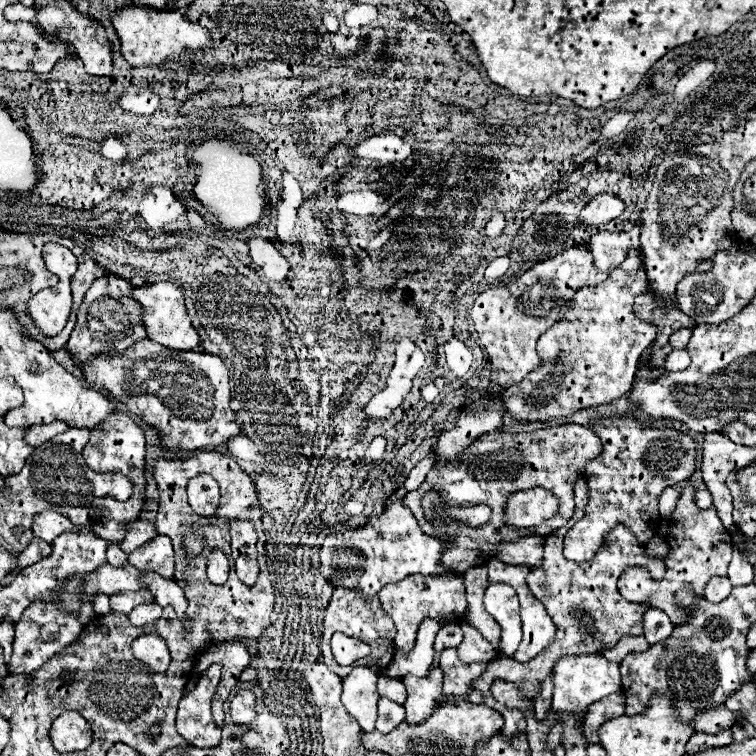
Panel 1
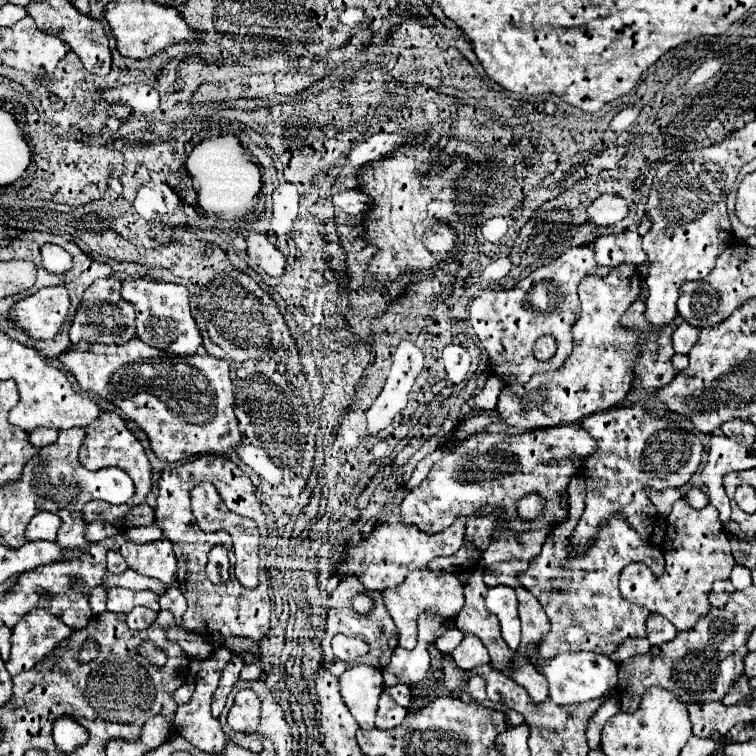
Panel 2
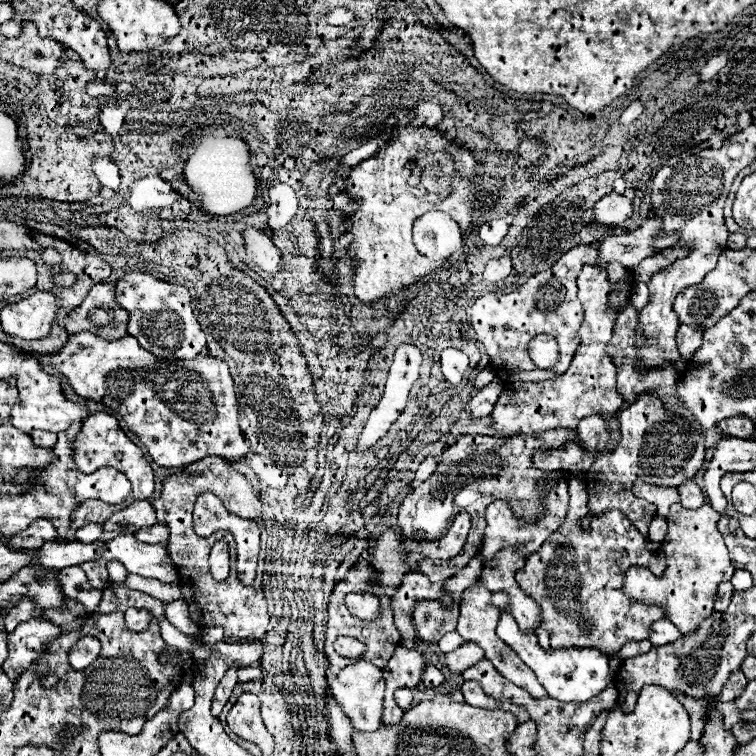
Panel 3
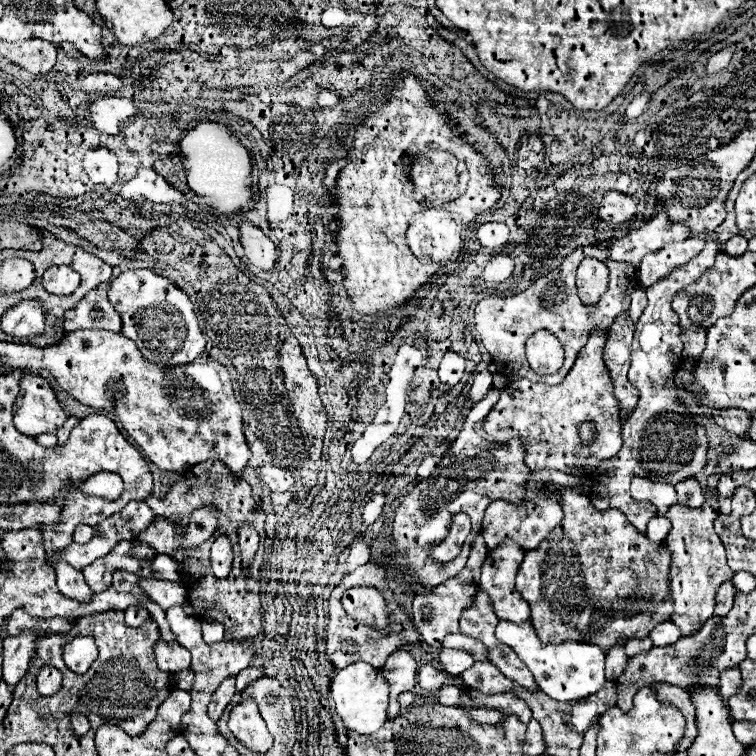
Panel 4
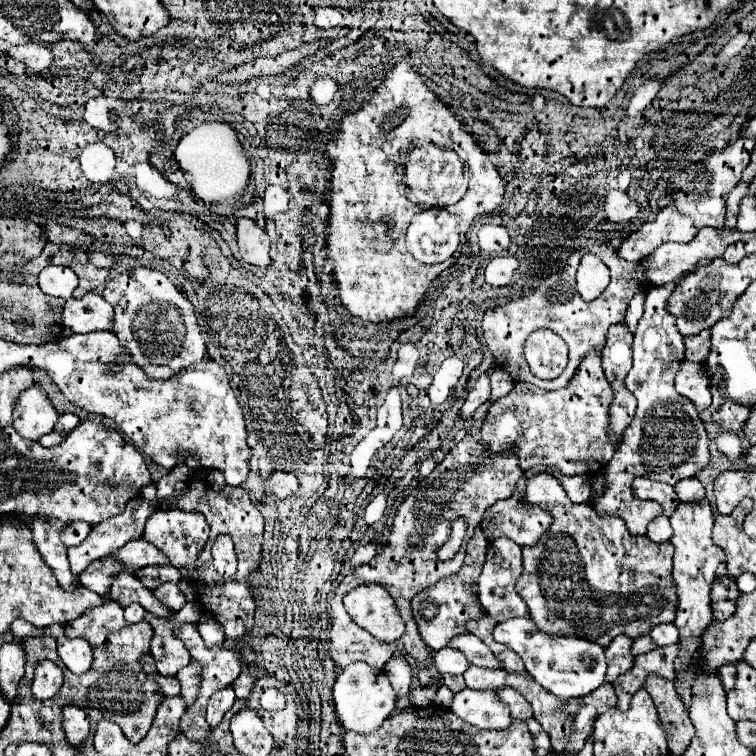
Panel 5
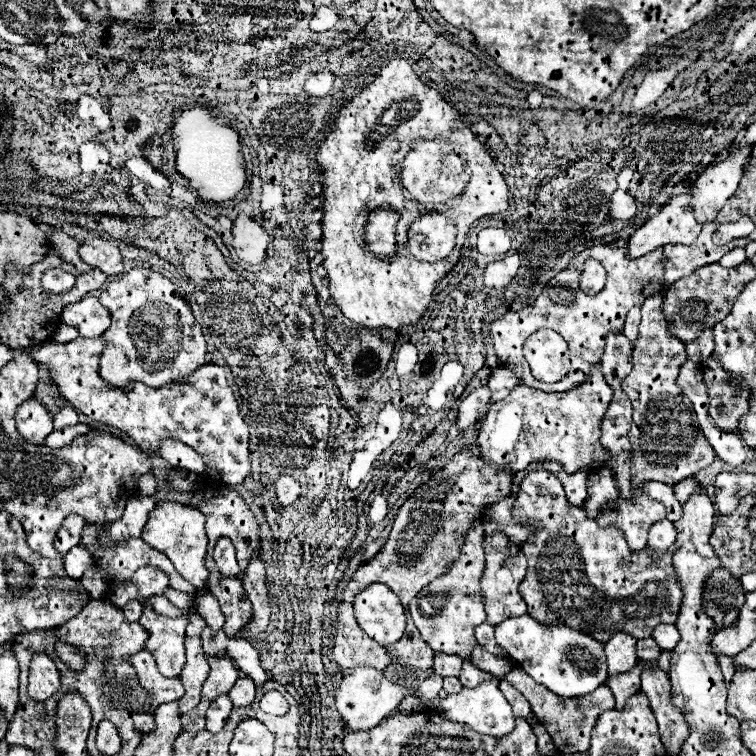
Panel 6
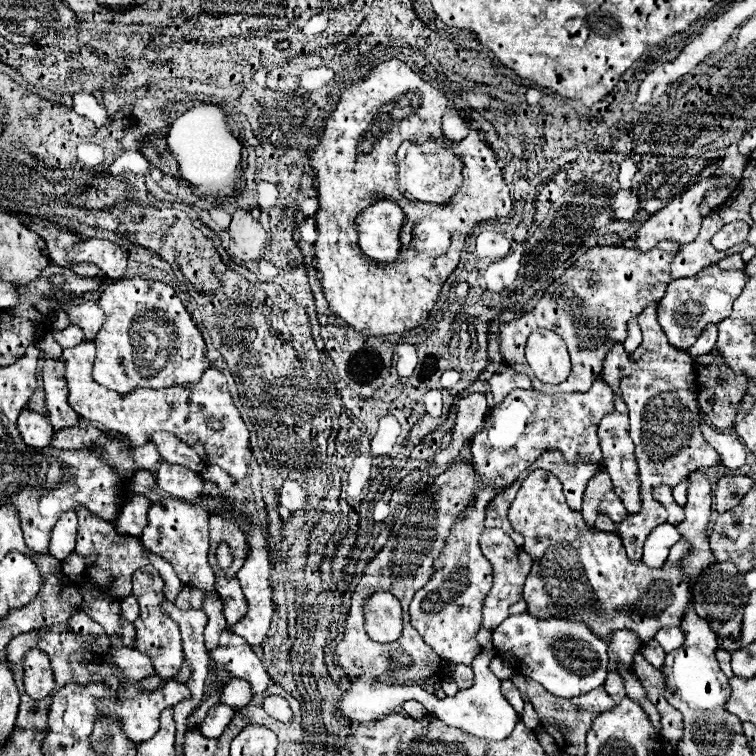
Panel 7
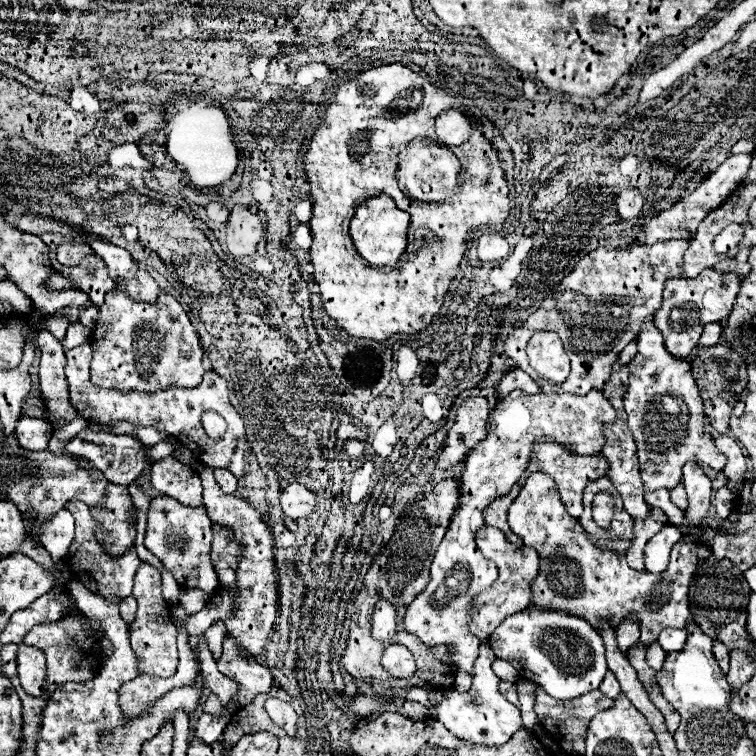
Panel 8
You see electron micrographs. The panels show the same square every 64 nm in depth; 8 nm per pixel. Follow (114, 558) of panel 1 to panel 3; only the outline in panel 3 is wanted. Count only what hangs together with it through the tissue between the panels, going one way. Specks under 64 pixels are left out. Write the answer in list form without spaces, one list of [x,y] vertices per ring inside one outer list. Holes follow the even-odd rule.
[[[112,560],[112,562],[108,562],[108,574],[110,574],[112,582],[124,582],[124,574],[128,574],[128,572],[126,572],[124,564],[120,564],[118,560]]]

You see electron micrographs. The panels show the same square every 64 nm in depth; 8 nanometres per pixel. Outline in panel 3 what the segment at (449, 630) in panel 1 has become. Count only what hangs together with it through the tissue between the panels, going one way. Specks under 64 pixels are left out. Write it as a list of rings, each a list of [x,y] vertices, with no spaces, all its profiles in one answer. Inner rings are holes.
[[[448,632],[448,634],[444,634],[444,638],[440,638],[440,642],[438,642],[438,648],[440,648],[440,652],[452,652],[452,650],[456,650],[456,646],[462,646],[464,644],[464,638],[458,634],[458,632]]]

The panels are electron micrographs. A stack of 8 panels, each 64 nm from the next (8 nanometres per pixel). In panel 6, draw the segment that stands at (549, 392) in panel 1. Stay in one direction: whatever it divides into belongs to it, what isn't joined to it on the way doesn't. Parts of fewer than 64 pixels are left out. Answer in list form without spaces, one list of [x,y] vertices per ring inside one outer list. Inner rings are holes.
[[[588,258],[584,262],[584,270],[580,274],[580,290],[586,296],[594,296],[594,294],[598,294],[604,288],[606,279],[607,275],[604,266],[598,260]],[[598,364],[590,368],[584,384],[566,392],[548,394],[524,384],[516,386],[508,398],[488,408],[476,442],[480,456],[492,464],[510,464],[514,472],[544,460],[558,462],[568,474],[580,470],[594,472],[610,458],[608,450],[600,444],[600,426],[612,394]]]

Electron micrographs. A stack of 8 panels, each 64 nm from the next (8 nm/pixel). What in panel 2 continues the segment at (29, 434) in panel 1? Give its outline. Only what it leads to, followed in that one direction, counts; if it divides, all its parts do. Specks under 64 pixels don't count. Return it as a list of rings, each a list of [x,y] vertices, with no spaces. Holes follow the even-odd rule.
[[[36,428],[36,430],[30,432],[30,444],[36,446],[36,448],[48,446],[56,438],[58,438],[58,430],[52,430],[52,428]]]

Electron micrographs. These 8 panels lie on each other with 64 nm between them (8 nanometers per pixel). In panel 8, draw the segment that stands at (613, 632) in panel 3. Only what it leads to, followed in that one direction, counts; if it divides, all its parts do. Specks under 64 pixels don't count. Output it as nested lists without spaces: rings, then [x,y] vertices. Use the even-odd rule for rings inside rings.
[[[534,472],[522,486],[518,498],[508,510],[508,524],[524,540],[524,546],[534,548],[540,556],[538,574],[530,584],[532,606],[554,608],[550,604],[568,604],[562,612],[586,620],[596,630],[606,624],[616,628],[630,612],[634,612],[640,618],[642,644],[646,646],[658,638],[660,630],[686,626],[686,618],[690,618],[688,586],[696,570],[696,562],[710,556],[710,538],[716,534],[716,530],[706,530],[704,526],[704,534],[688,534],[688,538],[698,538],[698,544],[686,540],[674,544],[672,560],[664,572],[638,572],[614,550],[594,546],[580,520],[566,514],[556,482],[542,472]],[[614,608],[618,608],[622,616],[618,616]]]

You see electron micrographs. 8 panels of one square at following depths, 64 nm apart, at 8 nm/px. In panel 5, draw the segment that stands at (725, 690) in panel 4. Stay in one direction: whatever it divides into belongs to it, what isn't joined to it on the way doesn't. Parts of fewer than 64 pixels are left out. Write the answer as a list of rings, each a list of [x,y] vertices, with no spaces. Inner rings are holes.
[[[732,664],[732,666],[722,666],[722,668],[718,670],[718,676],[720,676],[720,680],[722,680],[724,690],[730,692],[730,690],[734,688],[734,684],[736,684],[736,666],[734,666],[734,664]]]

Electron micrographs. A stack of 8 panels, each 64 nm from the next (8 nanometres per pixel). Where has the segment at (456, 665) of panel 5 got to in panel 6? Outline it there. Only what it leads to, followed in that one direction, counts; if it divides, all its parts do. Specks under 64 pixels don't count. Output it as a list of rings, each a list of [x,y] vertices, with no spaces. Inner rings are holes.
[[[436,654],[434,656],[434,672],[440,676],[456,676],[462,672],[462,658],[454,654]]]

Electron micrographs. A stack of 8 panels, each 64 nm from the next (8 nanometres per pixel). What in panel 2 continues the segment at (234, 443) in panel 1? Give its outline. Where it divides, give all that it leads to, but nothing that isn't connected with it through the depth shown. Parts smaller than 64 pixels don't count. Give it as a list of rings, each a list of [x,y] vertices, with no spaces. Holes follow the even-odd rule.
[[[238,444],[236,454],[244,464],[254,468],[268,482],[278,482],[280,480],[280,476],[282,476],[280,470],[270,462],[270,458],[264,454],[262,448],[256,448],[252,444]]]

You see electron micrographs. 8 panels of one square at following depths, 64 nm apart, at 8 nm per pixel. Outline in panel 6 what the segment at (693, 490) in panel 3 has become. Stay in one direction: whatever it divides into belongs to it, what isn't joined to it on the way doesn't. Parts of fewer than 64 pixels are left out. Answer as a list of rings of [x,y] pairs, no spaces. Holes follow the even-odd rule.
[[[686,478],[686,480],[682,480],[682,482],[678,482],[678,484],[674,484],[674,492],[676,492],[676,498],[684,504],[696,490],[700,488],[700,482],[696,480],[696,478]]]

